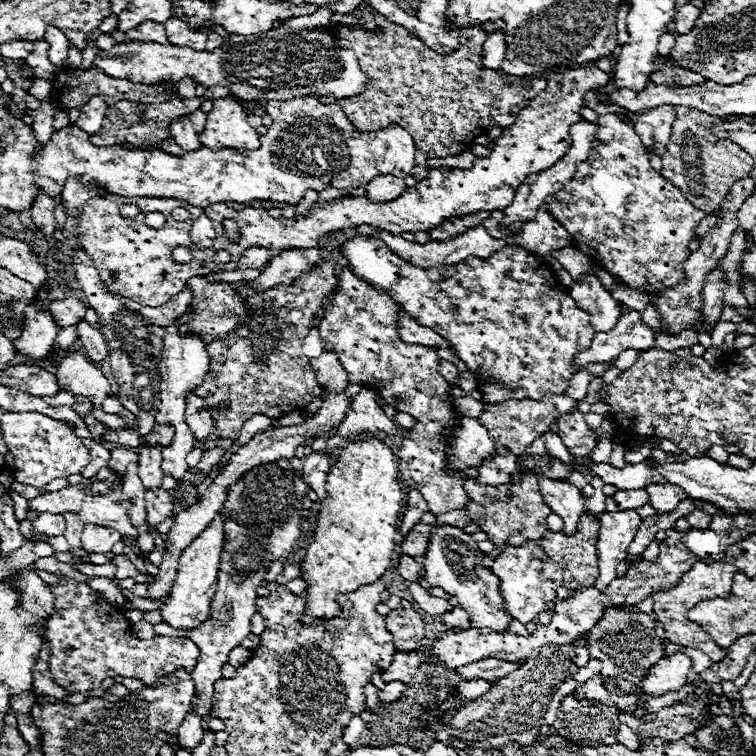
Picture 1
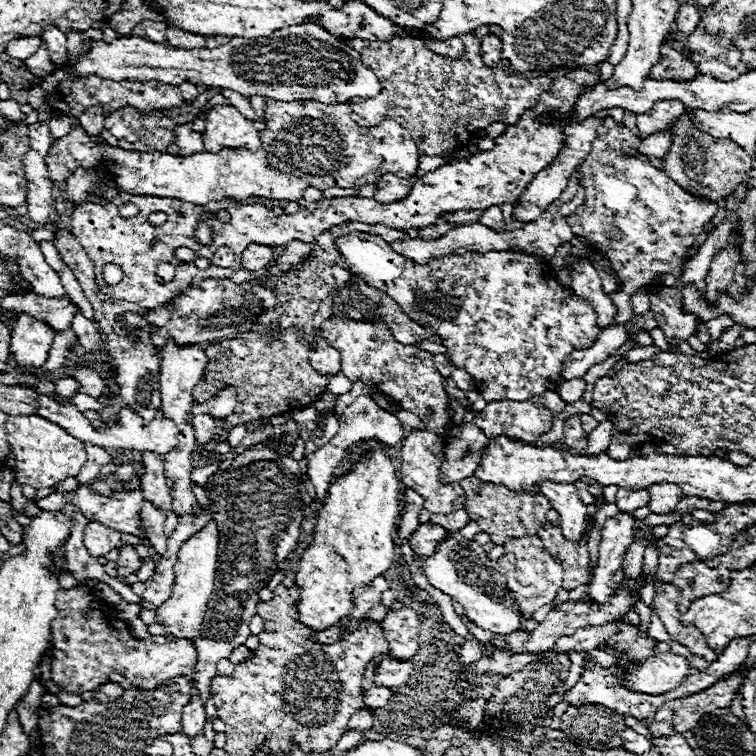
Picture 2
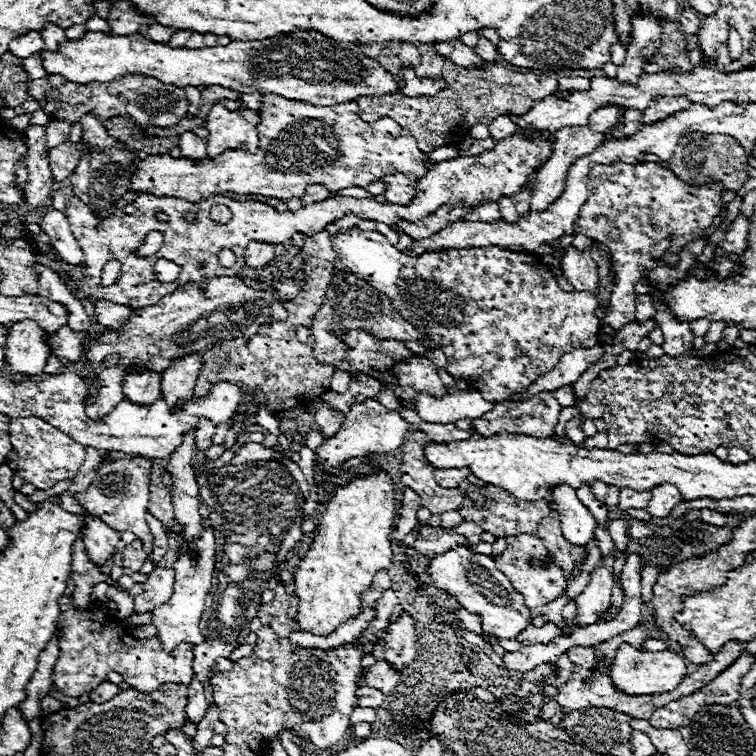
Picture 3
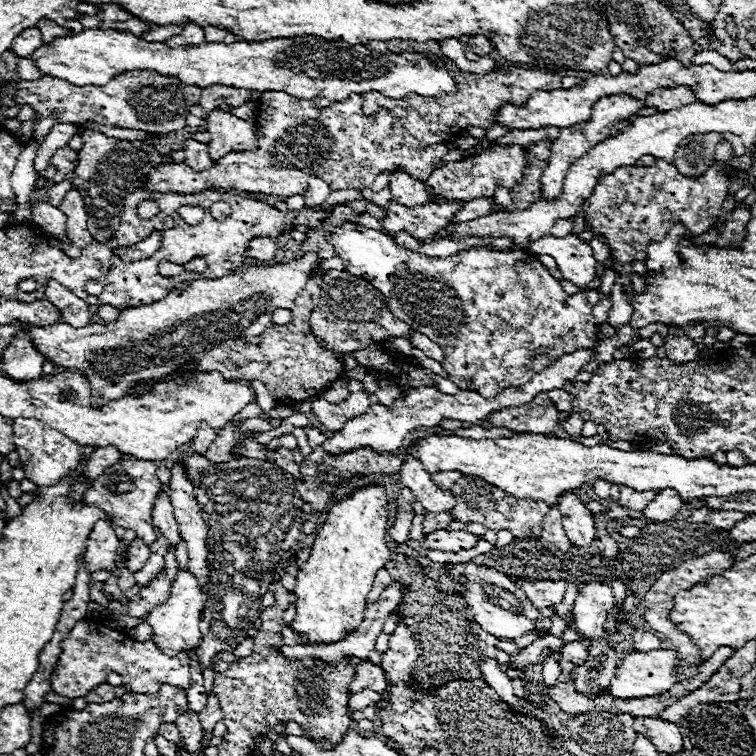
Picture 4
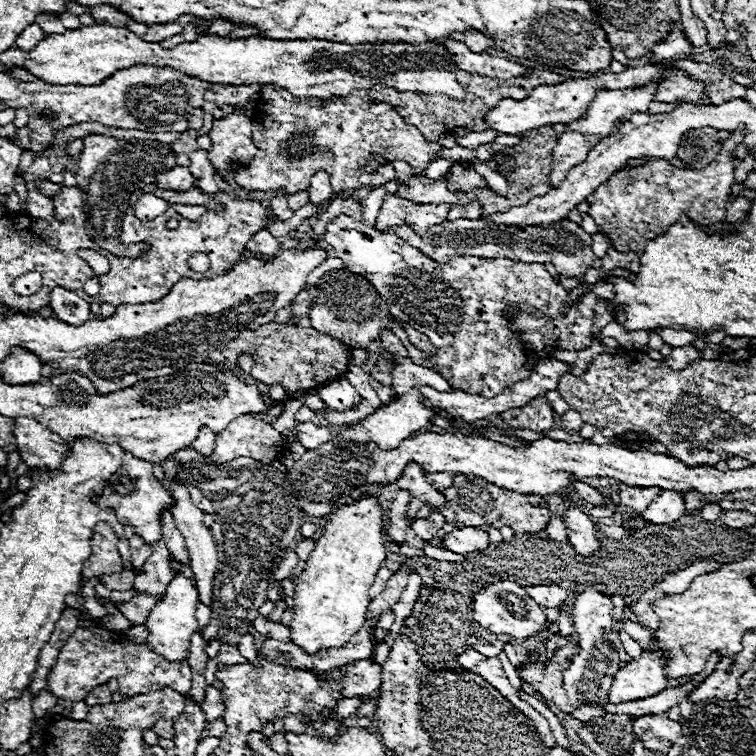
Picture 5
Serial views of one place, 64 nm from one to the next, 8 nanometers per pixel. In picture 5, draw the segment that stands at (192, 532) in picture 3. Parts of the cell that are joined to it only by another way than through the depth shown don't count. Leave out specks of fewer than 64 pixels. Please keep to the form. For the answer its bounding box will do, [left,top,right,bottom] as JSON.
[170,480,218,606]

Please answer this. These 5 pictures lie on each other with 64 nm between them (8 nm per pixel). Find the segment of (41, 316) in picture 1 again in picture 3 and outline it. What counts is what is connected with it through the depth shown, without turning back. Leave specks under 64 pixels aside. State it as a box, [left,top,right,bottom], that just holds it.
[6,320,50,376]

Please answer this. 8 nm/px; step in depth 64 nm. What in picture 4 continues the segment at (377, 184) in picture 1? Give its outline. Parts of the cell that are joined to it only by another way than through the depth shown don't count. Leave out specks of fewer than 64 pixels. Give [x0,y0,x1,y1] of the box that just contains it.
[388,172,428,206]

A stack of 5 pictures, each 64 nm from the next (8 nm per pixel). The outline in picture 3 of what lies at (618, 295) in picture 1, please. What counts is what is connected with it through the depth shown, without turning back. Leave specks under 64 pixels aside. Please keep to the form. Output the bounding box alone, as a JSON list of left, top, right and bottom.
[636,294,654,322]

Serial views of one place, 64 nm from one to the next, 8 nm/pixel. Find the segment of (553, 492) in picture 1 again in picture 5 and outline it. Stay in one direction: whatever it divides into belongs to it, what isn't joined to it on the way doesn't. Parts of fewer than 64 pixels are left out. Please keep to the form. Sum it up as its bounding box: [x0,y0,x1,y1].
[564,504,598,556]

